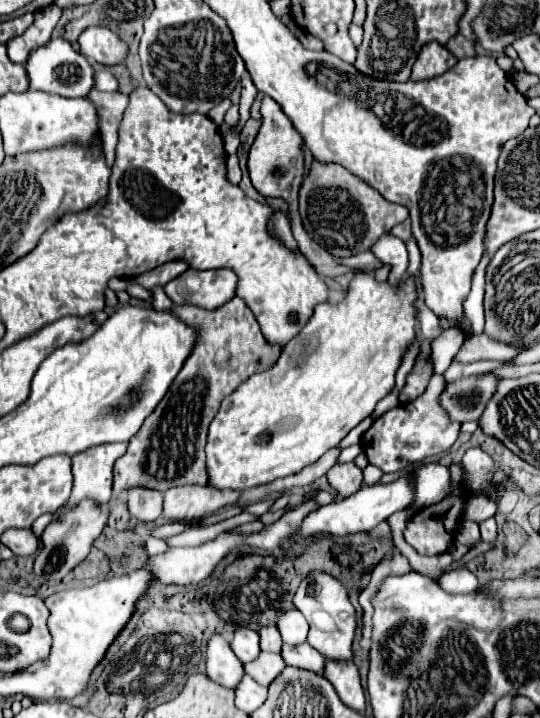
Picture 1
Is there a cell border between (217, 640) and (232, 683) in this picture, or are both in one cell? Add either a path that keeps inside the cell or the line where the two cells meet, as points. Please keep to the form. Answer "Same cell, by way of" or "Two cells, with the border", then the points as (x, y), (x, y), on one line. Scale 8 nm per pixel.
Same cell, by way of (230, 661)

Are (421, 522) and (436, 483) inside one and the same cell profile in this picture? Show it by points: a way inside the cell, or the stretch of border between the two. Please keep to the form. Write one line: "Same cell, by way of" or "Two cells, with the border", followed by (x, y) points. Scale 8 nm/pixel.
Two cells, with the border (415, 512), (422, 509), (422, 507), (426, 507), (426, 505), (434, 505), (441, 498), (448, 496), (450, 472), (447, 466)

